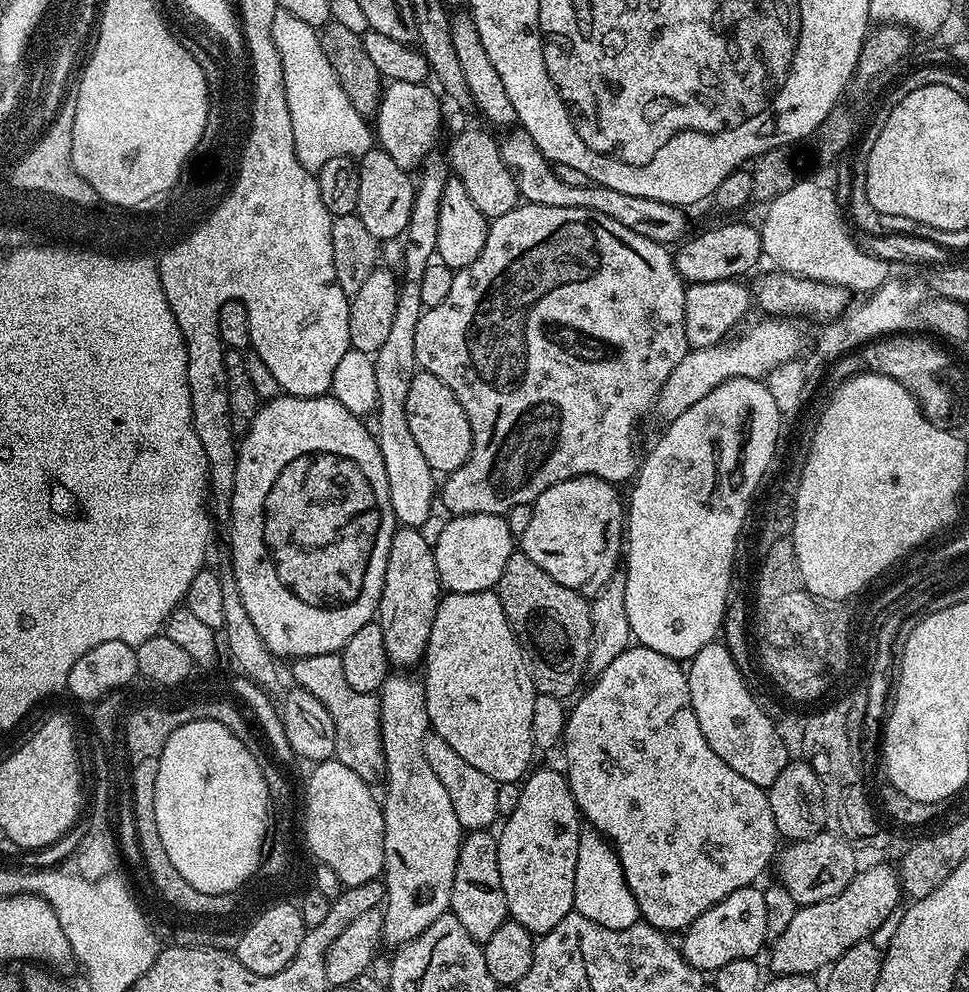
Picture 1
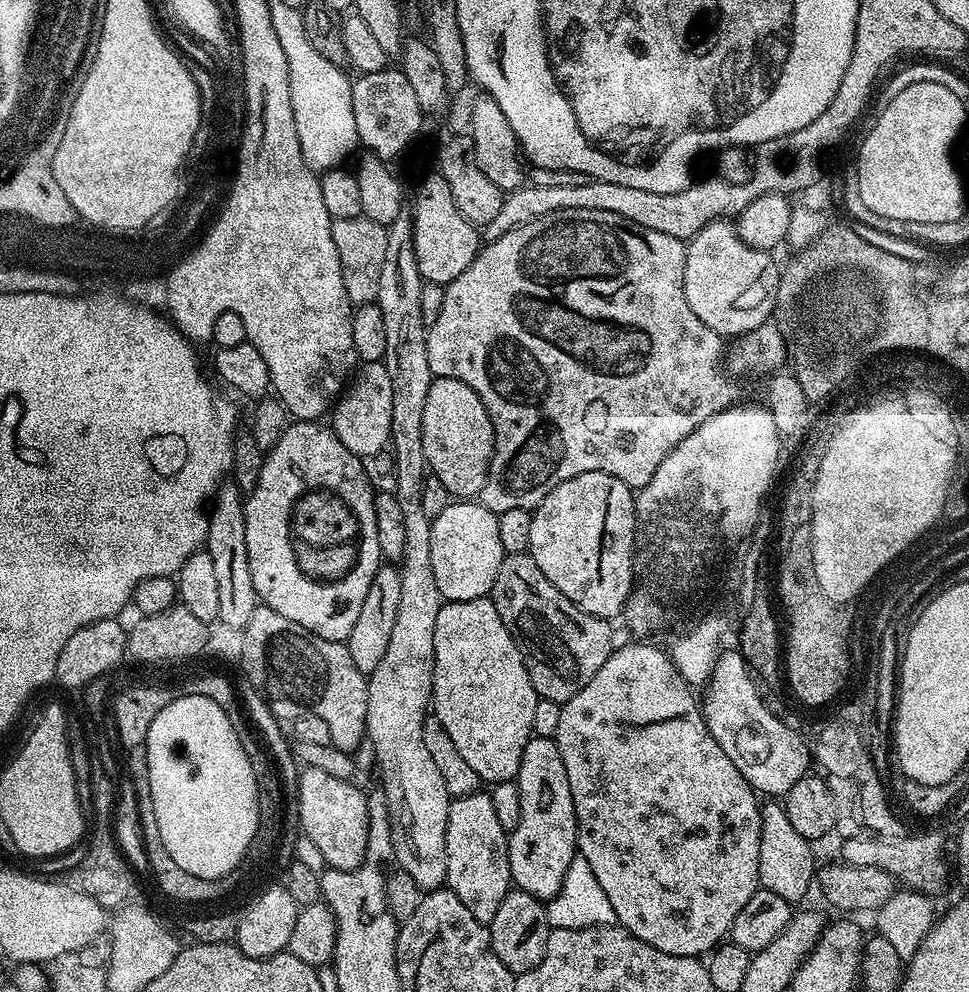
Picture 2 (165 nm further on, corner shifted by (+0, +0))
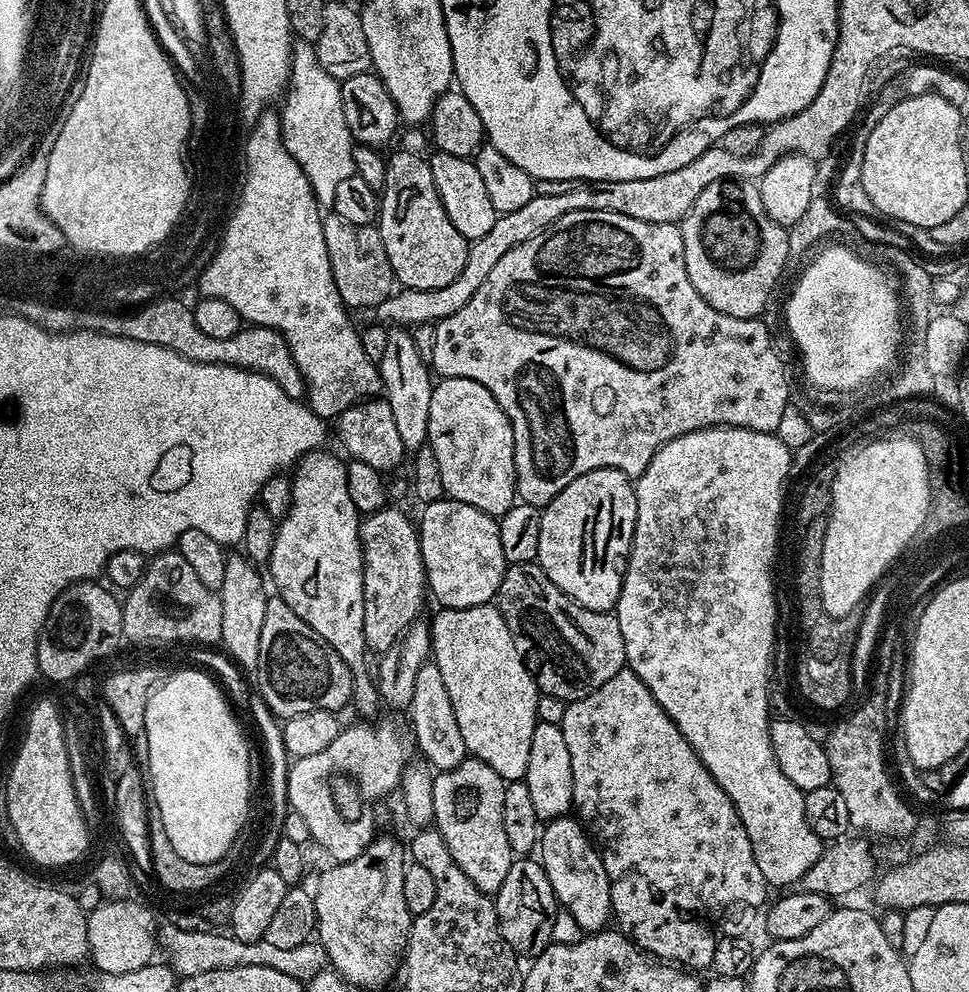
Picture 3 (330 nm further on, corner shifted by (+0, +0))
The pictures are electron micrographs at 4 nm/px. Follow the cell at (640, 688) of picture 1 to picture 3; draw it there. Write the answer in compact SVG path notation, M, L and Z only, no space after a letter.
M625 668L610 682L598 686L586 698L578 698L568 704L566 714L562 714L562 722L559 724L562 730L562 738L566 738L566 747L570 753L570 774L574 774L574 794L572 795L572 806L575 815L584 826L593 844L600 850L602 866L606 866L606 878L610 878L610 898L612 899L612 915L619 931L623 932L641 952L660 962L671 962L676 966L683 966L688 970L696 968L711 969L714 958L714 946L718 939L717 933L708 929L704 920L696 920L703 912L720 912L723 908L732 908L735 904L745 904L748 908L756 908L764 899L769 899L770 886L762 878L762 870L758 870L758 862L754 862L754 850L750 846L750 838L746 834L746 826L742 826L742 818L738 818L738 810L730 798L726 798L726 790L714 782L710 770L698 758L698 754L686 742L682 730L674 726L674 722L658 706L654 694L634 674L632 669Z

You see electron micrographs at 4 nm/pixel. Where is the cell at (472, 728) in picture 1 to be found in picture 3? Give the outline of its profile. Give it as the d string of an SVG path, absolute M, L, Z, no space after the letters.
M495 603L479 604L469 608L440 608L437 616L430 620L432 629L432 651L431 659L442 670L442 679L446 681L446 690L450 693L450 702L454 706L454 718L458 718L458 730L462 733L462 742L466 742L466 750L469 757L486 762L494 774L498 774L506 782L523 780L526 774L526 766L530 763L530 738L534 738L534 726L538 723L536 719L536 698L538 689L536 680L530 674L530 670L524 664L524 657L516 649L514 638L510 634L510 626L506 626L506 618L502 618L500 609Z

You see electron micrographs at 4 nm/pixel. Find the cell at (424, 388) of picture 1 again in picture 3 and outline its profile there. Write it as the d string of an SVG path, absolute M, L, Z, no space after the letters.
M445 376L433 383L427 447L432 448L434 458L438 458L438 471L442 473L442 486L447 499L466 502L466 506L474 506L497 518L504 516L506 510L517 503L514 430L510 426L510 418L506 418L502 406L494 402L494 394L490 394L482 382L461 376Z

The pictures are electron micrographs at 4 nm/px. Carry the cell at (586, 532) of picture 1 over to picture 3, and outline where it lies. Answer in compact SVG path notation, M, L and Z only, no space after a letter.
M613 468L590 470L590 474L582 474L578 478L574 478L574 482L570 482L570 486L566 486L566 490L562 490L551 502L545 504L540 517L542 518L542 526L538 533L538 554L535 563L540 565L540 569L544 571L546 578L550 578L550 582L554 582L554 586L558 586L558 590L562 590L570 599L578 602L584 608L598 610L599 612L612 612L618 602L618 594L622 590L624 571L628 565L628 555L632 549L632 535L636 521L636 490L630 477Z

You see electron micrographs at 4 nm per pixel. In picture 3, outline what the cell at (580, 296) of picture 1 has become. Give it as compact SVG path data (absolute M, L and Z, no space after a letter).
M574 210L574 214L562 214L562 218L558 218L558 222L554 222L549 228L542 230L542 234L522 242L522 246L514 246L514 250L507 252L495 264L494 270L490 270L490 275L486 277L486 282L482 282L482 286L478 286L474 298L470 298L470 302L466 302L466 306L462 306L462 310L454 310L454 314L450 314L446 319L436 321L434 354L430 361L430 368L440 378L461 376L462 378L470 378L474 382L482 382L482 386L486 386L486 390L490 390L490 394L494 394L494 402L498 402L498 406L502 406L502 410L506 414L506 418L510 418L510 426L514 430L516 495L523 503L533 504L535 508L543 509L544 505L551 502L557 494L562 490L566 490L566 486L570 486L570 482L574 482L574 478L578 478L582 474L590 474L590 470L613 468L630 478L641 476L646 470L646 466L650 466L650 458L654 458L654 454L662 445L674 438L678 438L682 434L690 434L694 430L725 427L749 428L759 432L777 433L782 414L785 413L786 408L790 405L790 376L784 373L784 364L780 361L780 356L776 353L775 346L772 345L772 336L768 333L768 328L762 321L763 319L760 318L751 320L750 318L734 318L730 314L722 314L722 310L714 310L714 306L710 306L710 302L706 302L706 298L702 298L702 294L698 294L698 290L694 290L694 282L690 282L690 274L686 274L686 258L684 257L684 247L682 246L682 234L677 225L659 224L658 222L638 222L638 218L626 218L626 214L610 214L602 210Z

